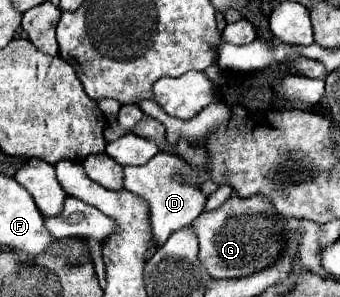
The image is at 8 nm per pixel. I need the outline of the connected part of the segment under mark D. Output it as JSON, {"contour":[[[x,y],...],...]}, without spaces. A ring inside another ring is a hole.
{"contour":[[[160,151],[156,157],[152,157],[146,165],[126,165],[124,167],[124,189],[132,191],[134,195],[142,197],[150,205],[150,225],[152,225],[152,241],[154,247],[162,247],[166,239],[182,229],[188,227],[206,207],[208,197],[202,193],[202,189],[194,183],[182,181],[182,171],[184,171],[184,159],[176,153]]]}

